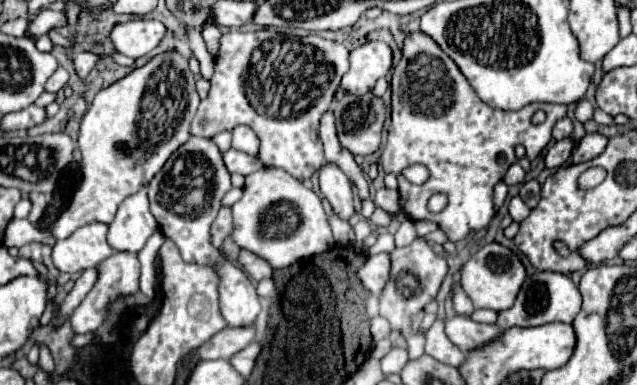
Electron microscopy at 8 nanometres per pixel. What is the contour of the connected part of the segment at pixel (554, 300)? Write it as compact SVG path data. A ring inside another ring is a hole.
M537 272L537 274L531 274L525 278L515 304L509 310L499 312L497 324L503 330L511 328L511 326L523 326L523 328L525 326L541 326L547 322L571 324L579 310L581 310L581 294L569 276L563 276L557 272ZM547 282L549 282L549 290L547 290Z

